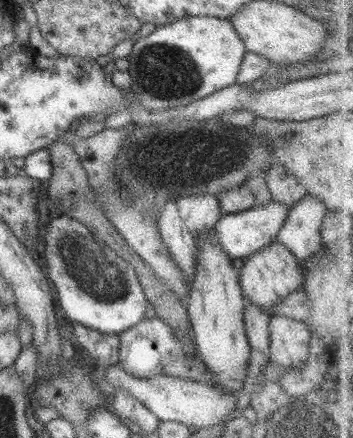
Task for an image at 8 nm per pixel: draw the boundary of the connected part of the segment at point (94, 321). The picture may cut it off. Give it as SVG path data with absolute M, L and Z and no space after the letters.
M63 215L53 218L47 222L44 239L47 276L57 291L59 306L72 322L118 335L144 318L148 302L131 264L95 238L81 222Z

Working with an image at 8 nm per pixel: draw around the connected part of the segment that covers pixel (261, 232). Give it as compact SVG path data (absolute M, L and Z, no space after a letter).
M271 200L267 204L263 204L263 206L255 204L251 208L247 208L247 210L243 210L243 212L222 214L214 224L216 242L230 259L240 258L243 260L276 240L287 211L287 206Z

